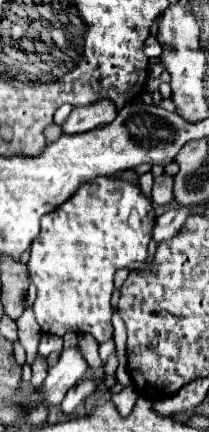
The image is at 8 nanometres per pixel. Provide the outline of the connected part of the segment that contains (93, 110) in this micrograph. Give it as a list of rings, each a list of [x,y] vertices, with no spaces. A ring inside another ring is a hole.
[[[99,99],[85,107],[73,107],[71,115],[63,123],[63,133],[83,133],[89,129],[95,129],[99,125],[105,125],[113,121],[117,115],[117,109],[113,109],[113,101]]]

